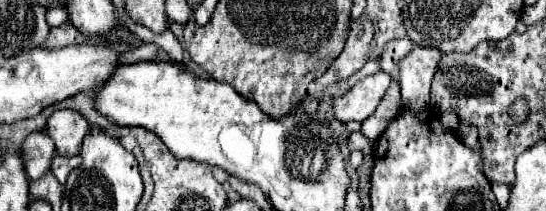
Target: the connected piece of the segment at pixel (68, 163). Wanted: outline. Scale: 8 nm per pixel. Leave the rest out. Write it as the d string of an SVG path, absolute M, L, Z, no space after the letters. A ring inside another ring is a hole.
M55 155L53 163L51 163L51 173L59 179L59 183L65 183L69 173L73 169L77 169L79 163L81 163L81 157L59 157L59 155Z

